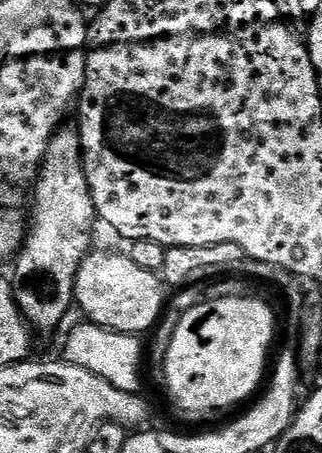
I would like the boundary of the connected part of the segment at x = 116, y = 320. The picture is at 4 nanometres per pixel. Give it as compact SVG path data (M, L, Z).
M90 251L85 261L79 266L73 299L76 307L81 308L81 312L86 321L90 324L98 324L112 332L128 332L130 334L152 333L156 329L162 312L167 303L167 288L160 275L149 268L144 268L141 264L136 264L129 256L120 256L117 252L97 252Z

